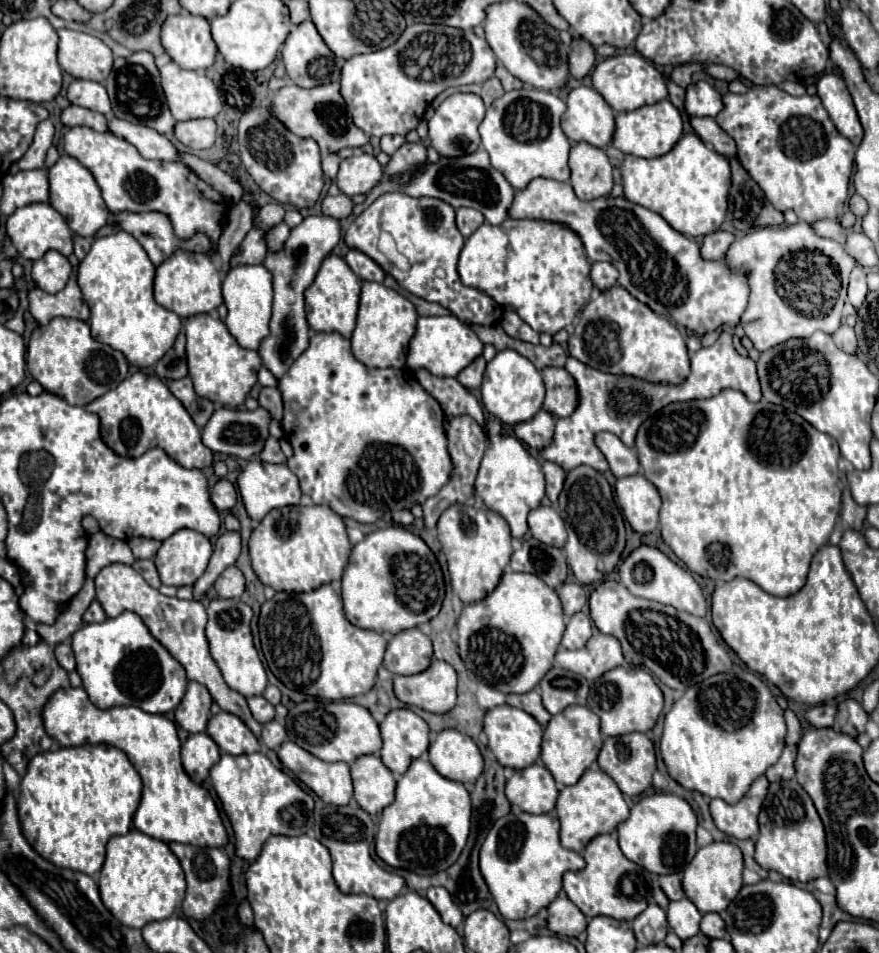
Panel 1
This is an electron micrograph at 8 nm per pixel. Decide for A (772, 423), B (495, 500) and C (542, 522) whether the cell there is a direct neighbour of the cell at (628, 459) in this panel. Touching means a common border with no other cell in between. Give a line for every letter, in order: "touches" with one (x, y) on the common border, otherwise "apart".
A: touches (637, 458)
B: apart
C: apart

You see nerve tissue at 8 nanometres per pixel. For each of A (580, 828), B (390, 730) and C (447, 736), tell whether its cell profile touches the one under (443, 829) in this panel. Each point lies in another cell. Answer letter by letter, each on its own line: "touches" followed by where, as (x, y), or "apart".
A: apart
B: touches (410, 764)
C: touches (444, 775)

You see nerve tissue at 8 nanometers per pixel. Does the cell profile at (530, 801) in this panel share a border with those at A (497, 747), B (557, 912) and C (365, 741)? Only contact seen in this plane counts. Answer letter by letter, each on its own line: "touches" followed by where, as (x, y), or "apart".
A: touches (526, 766)
B: apart
C: apart

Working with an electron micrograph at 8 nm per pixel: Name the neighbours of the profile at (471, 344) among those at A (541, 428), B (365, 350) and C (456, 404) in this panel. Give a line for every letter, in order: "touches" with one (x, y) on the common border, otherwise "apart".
A: apart
B: touches (409, 340)
C: touches (434, 374)

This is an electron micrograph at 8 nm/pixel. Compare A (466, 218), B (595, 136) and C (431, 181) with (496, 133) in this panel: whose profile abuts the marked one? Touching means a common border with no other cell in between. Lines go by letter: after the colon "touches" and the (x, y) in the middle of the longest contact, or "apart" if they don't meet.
A: apart
B: touches (560, 122)
C: touches (497, 169)

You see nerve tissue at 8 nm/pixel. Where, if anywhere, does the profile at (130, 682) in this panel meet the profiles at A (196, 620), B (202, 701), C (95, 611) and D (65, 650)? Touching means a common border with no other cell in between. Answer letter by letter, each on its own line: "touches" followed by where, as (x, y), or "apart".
A: touches (155, 638)
B: touches (183, 696)
C: touches (95, 622)
D: touches (73, 654)

